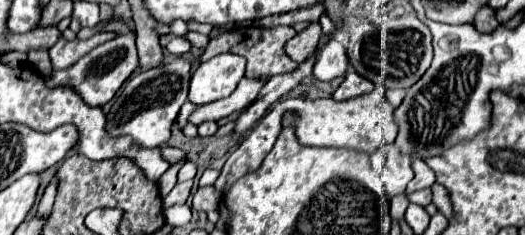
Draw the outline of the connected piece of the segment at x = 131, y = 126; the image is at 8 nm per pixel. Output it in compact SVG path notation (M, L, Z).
M183 57L161 63L159 67L141 71L131 77L121 95L117 95L111 103L111 111L107 115L107 131L111 135L131 135L143 147L159 147L171 137L171 125L179 115L181 105L187 101L187 89L191 79L191 65Z

